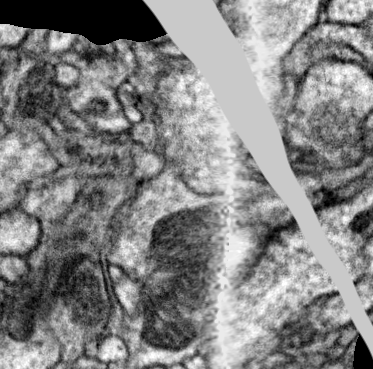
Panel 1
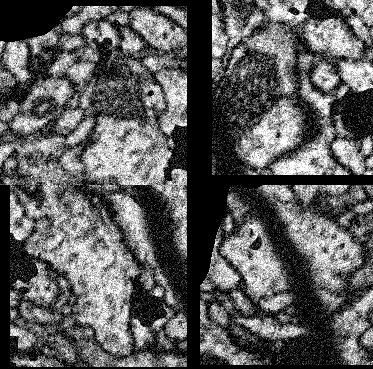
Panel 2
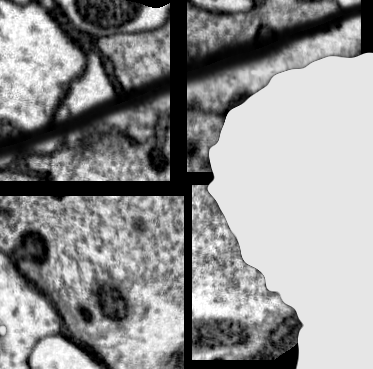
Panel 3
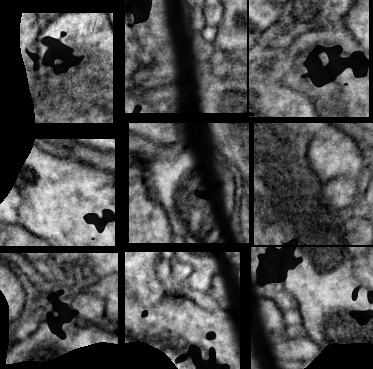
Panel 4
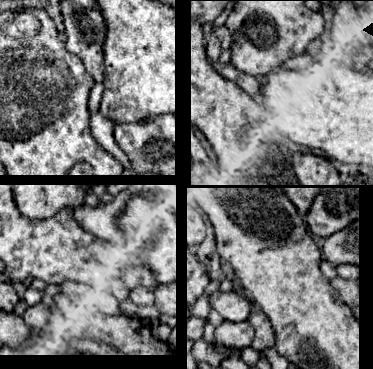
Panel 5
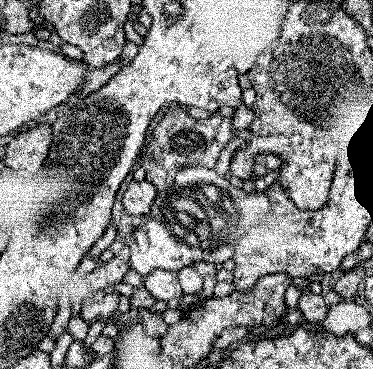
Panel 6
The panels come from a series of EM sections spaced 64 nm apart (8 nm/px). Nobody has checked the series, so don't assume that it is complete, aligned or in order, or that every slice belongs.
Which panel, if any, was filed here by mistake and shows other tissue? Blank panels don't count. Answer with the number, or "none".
3

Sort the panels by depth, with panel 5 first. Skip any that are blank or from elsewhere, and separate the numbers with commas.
5, 6, 4, 1, 2

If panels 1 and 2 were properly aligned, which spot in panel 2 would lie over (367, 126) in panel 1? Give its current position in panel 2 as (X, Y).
(233, 278)

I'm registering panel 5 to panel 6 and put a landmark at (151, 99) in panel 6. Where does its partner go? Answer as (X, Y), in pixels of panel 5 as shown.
(206, 116)

